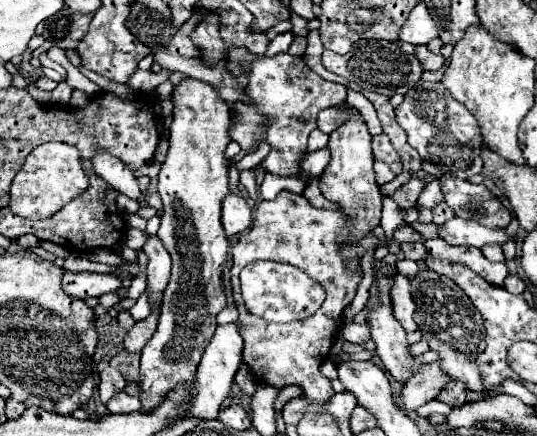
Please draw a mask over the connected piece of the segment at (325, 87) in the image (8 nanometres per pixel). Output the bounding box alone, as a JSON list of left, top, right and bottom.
[229,48,347,176]

